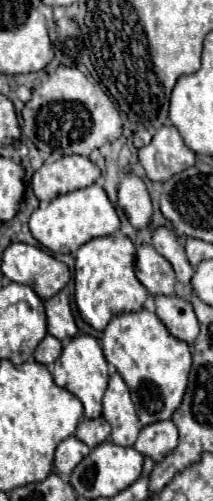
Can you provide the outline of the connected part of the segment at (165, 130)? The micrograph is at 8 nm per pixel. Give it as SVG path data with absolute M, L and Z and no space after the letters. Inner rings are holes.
M162 126L152 142L138 150L138 158L146 176L154 182L168 180L168 176L194 164L194 152L184 144L174 126Z

